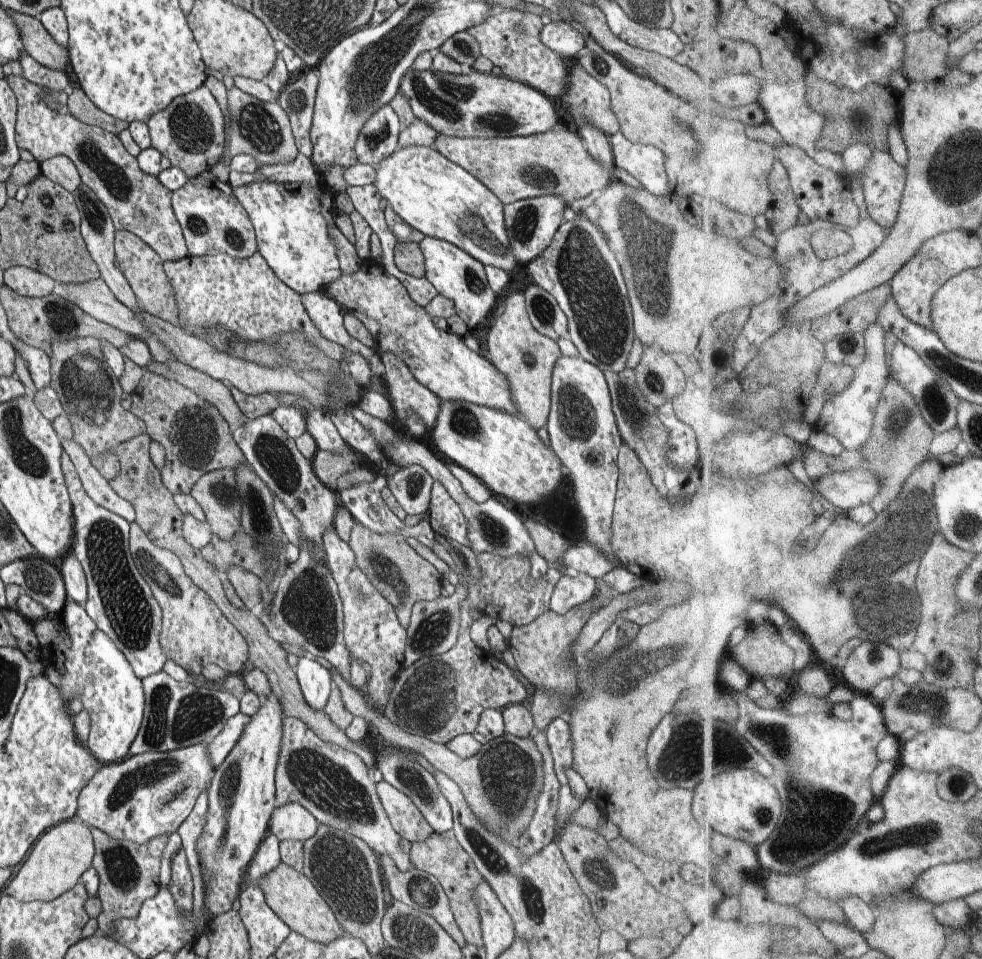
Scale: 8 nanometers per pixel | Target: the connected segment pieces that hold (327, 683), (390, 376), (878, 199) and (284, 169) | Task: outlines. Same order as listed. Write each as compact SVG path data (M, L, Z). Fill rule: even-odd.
M304 655L294 668L304 700L317 711L324 711L334 687L327 664Z
M389 350L378 352L384 364L382 378L395 417L405 420L408 411L414 411L431 431L436 426L441 409L441 398L424 386L400 357Z
M876 151L875 159L865 171L865 190L872 216L881 225L893 228L899 221L909 183L909 167L895 159L892 153Z
M300 152L290 162L270 166L268 172L272 182L284 184L306 183L309 187L317 190L318 174L312 166L311 160Z

